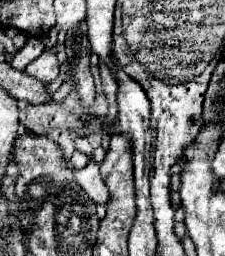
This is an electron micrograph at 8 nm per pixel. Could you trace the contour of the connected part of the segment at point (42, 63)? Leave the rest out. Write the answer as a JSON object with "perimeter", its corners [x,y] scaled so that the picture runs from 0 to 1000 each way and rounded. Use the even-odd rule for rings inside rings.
{"perimeter":[[[191,199],[182,223],[164,223],[156,238],[138,238],[120,262],[111,262],[111,285],[173,309],[182,324],[227,324],[262,301],[262,246],[253,246],[253,223],[227,207],[227,199]]]}

